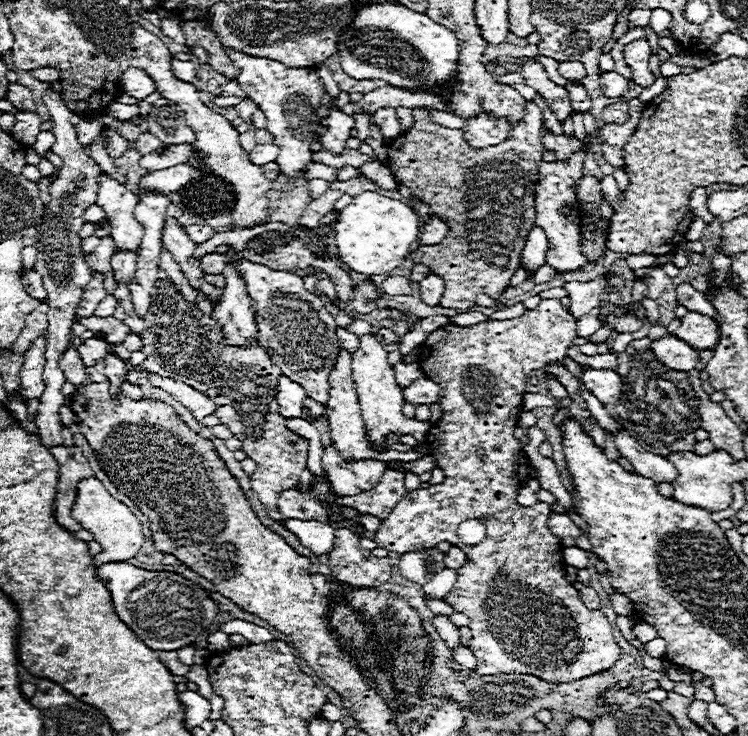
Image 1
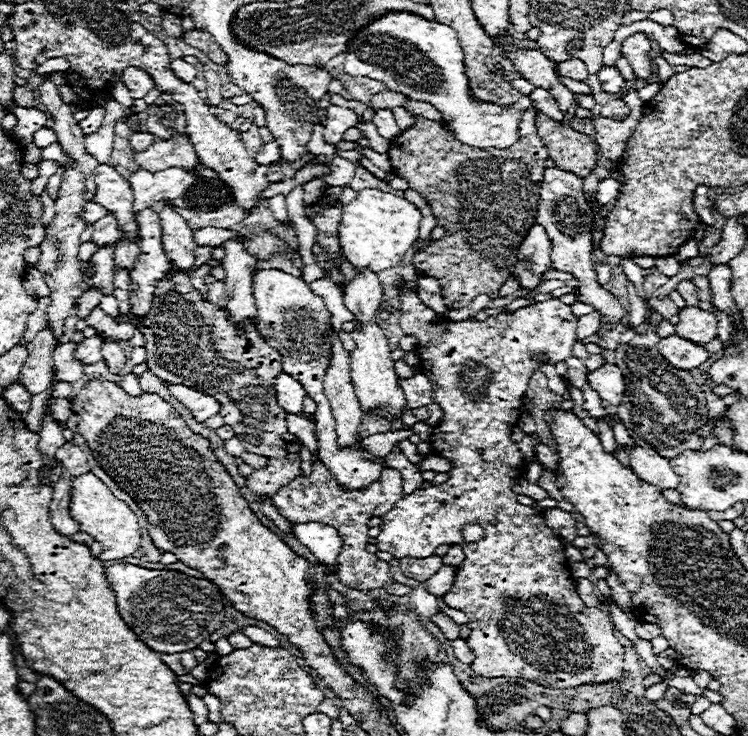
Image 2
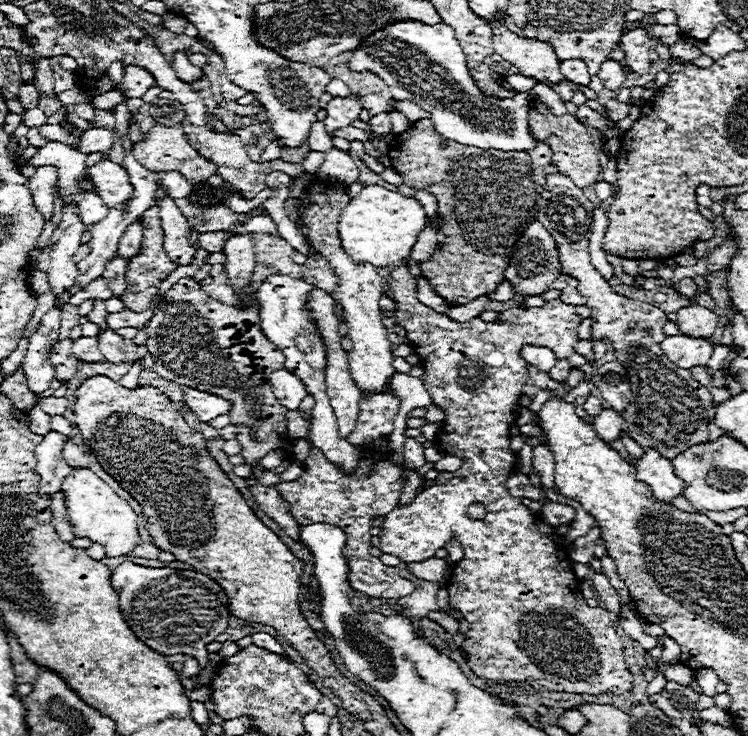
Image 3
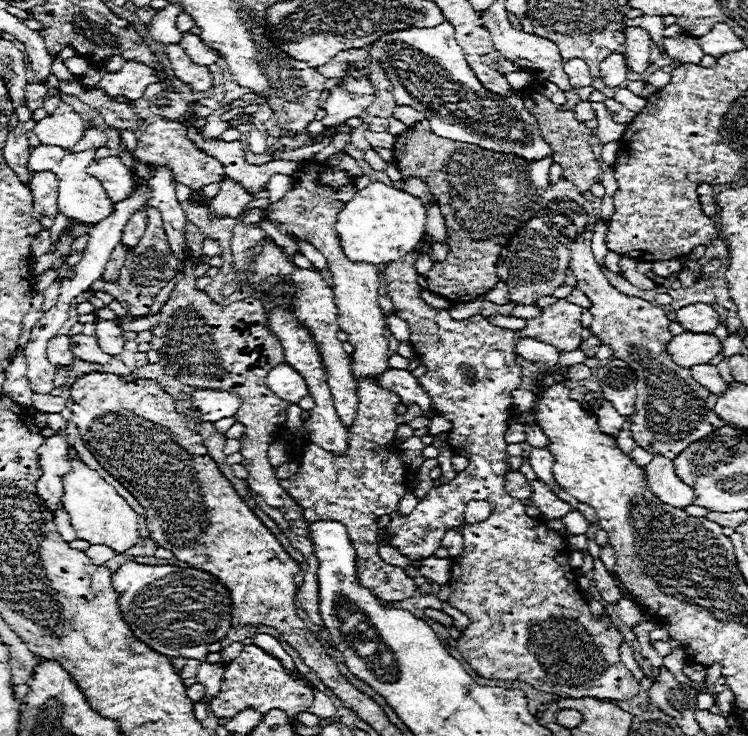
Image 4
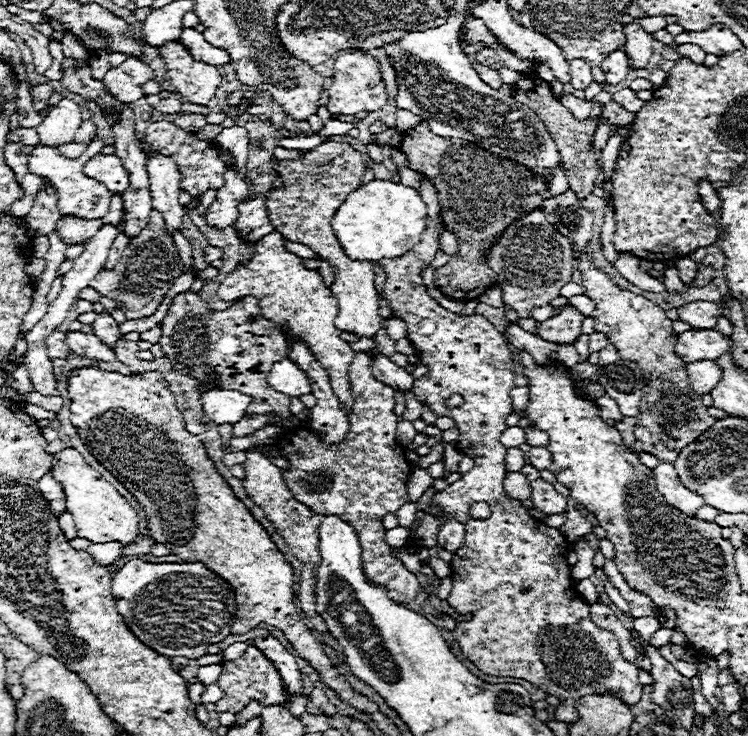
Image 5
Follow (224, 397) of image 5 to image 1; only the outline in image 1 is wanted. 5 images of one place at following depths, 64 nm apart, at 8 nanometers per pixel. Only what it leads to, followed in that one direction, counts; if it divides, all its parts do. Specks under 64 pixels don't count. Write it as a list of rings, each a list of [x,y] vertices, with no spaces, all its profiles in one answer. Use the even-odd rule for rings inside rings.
[[[150,374],[150,384],[158,386],[158,388],[166,390],[170,396],[174,396],[174,400],[178,400],[182,406],[186,406],[196,420],[202,420],[204,416],[210,416],[216,412],[216,404],[206,394],[198,392],[196,388],[192,388],[184,382],[176,382],[170,378],[162,378],[158,374]]]

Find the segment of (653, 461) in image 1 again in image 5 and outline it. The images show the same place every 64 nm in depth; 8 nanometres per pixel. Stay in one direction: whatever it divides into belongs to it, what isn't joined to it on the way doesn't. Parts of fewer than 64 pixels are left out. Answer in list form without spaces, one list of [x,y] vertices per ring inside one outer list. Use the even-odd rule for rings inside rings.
[[[660,462],[652,472],[656,474],[656,488],[666,498],[666,502],[686,516],[696,516],[696,510],[704,506],[704,500],[682,486],[674,466],[668,462]]]

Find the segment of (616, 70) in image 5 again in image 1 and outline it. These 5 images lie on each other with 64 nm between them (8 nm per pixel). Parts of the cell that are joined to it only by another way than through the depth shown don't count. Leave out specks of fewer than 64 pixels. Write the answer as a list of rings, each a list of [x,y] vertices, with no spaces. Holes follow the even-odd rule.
[[[602,72],[600,74],[600,90],[608,98],[618,98],[628,90],[628,80],[618,72]]]

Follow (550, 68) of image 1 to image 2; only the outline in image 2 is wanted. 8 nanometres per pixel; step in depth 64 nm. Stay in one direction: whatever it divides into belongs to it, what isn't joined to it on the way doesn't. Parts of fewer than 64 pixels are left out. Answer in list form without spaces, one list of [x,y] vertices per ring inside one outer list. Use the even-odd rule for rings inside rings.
[[[560,75],[559,78],[560,82],[562,82],[562,84],[564,84],[573,93],[579,93],[585,95],[589,95],[591,93],[589,86],[583,82],[578,82]]]

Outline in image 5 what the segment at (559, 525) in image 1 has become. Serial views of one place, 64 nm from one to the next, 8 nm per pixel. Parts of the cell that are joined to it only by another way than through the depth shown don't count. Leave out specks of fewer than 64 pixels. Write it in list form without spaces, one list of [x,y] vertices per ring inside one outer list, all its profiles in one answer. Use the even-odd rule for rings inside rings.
[[[534,480],[534,482],[530,482],[530,486],[532,486],[532,502],[534,502],[534,506],[540,510],[540,512],[544,512],[544,514],[558,514],[558,512],[564,512],[566,510],[566,496],[562,496],[550,482],[546,482],[546,480]]]

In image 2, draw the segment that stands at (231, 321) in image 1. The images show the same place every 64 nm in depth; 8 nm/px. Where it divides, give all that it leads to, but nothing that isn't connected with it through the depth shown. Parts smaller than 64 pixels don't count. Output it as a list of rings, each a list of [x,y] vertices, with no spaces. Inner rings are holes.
[[[238,240],[224,242],[224,260],[222,266],[226,270],[226,294],[228,304],[226,310],[232,314],[234,322],[242,322],[244,318],[256,318],[256,300],[252,294],[252,272],[256,268],[256,258],[246,252],[244,244]]]

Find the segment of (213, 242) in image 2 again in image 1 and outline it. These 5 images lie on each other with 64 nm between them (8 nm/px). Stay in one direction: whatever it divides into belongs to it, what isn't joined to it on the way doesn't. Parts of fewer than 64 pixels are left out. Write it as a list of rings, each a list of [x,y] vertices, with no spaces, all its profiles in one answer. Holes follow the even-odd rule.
[[[186,226],[186,230],[190,232],[190,236],[196,244],[202,244],[202,242],[210,240],[212,236],[216,236],[216,230],[210,226]]]

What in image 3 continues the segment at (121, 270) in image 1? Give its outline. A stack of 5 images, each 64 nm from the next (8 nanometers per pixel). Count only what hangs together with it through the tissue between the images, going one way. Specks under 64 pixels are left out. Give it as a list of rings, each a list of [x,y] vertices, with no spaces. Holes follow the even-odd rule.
[[[138,218],[138,220],[134,220],[134,222],[126,228],[126,232],[122,234],[120,246],[118,246],[118,254],[124,256],[126,260],[132,258],[132,256],[140,250],[142,234],[144,234],[144,228],[142,228],[142,222],[140,222],[140,218]]]

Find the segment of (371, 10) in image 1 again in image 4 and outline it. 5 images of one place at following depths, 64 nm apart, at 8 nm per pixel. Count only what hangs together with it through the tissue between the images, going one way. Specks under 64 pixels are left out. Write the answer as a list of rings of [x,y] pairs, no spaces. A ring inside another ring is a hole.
[[[450,22],[434,28],[408,28],[398,30],[396,34],[386,34],[370,46],[370,54],[382,62],[392,82],[396,104],[412,106],[422,112],[434,134],[500,154],[516,154],[524,160],[552,156],[552,146],[544,142],[538,122],[524,106],[520,94],[502,96],[482,86],[468,66]]]

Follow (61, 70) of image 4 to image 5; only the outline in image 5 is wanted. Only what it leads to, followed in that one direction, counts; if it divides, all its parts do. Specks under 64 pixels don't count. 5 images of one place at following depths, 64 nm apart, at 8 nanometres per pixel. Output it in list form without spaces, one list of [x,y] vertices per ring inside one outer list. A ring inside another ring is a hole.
[[[66,32],[64,38],[62,38],[62,52],[64,56],[68,58],[74,58],[74,60],[90,60],[94,56],[92,50],[88,50],[74,34]]]

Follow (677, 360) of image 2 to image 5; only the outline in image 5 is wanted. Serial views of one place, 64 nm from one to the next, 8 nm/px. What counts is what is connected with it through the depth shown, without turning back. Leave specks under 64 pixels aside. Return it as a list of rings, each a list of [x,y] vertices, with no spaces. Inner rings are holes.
[[[714,328],[708,330],[690,330],[678,336],[676,354],[684,358],[684,362],[696,362],[696,358],[716,360],[730,350],[732,342],[728,336],[720,334]]]

